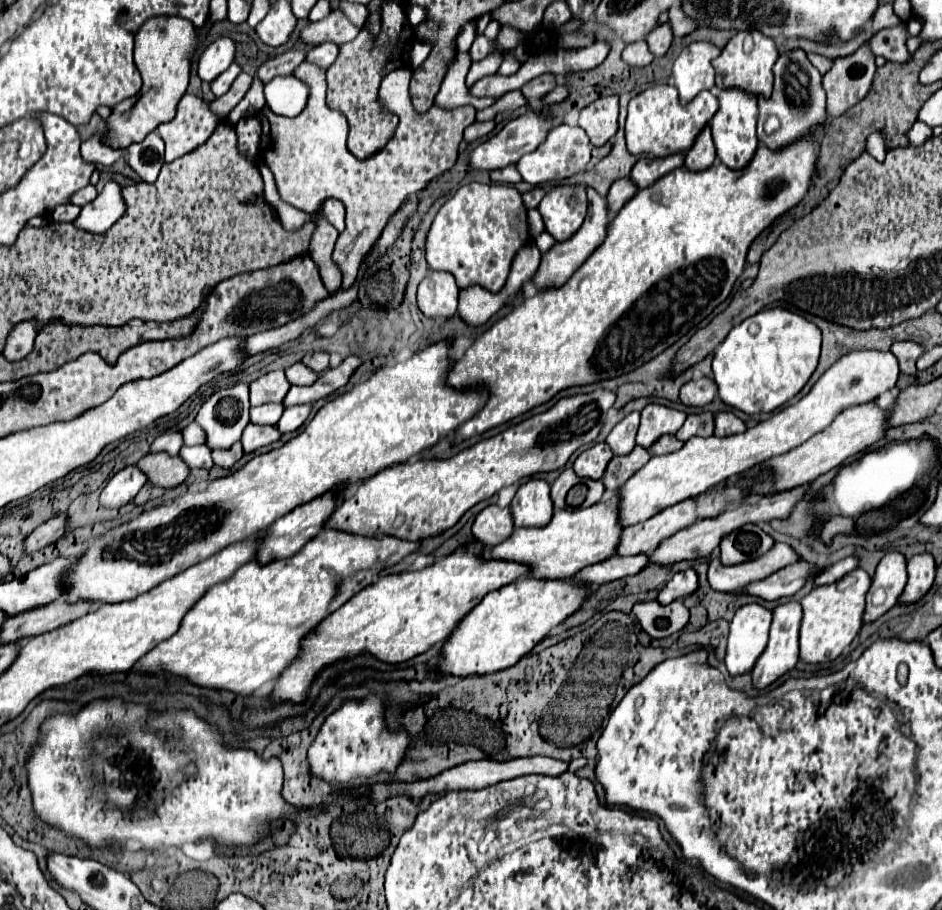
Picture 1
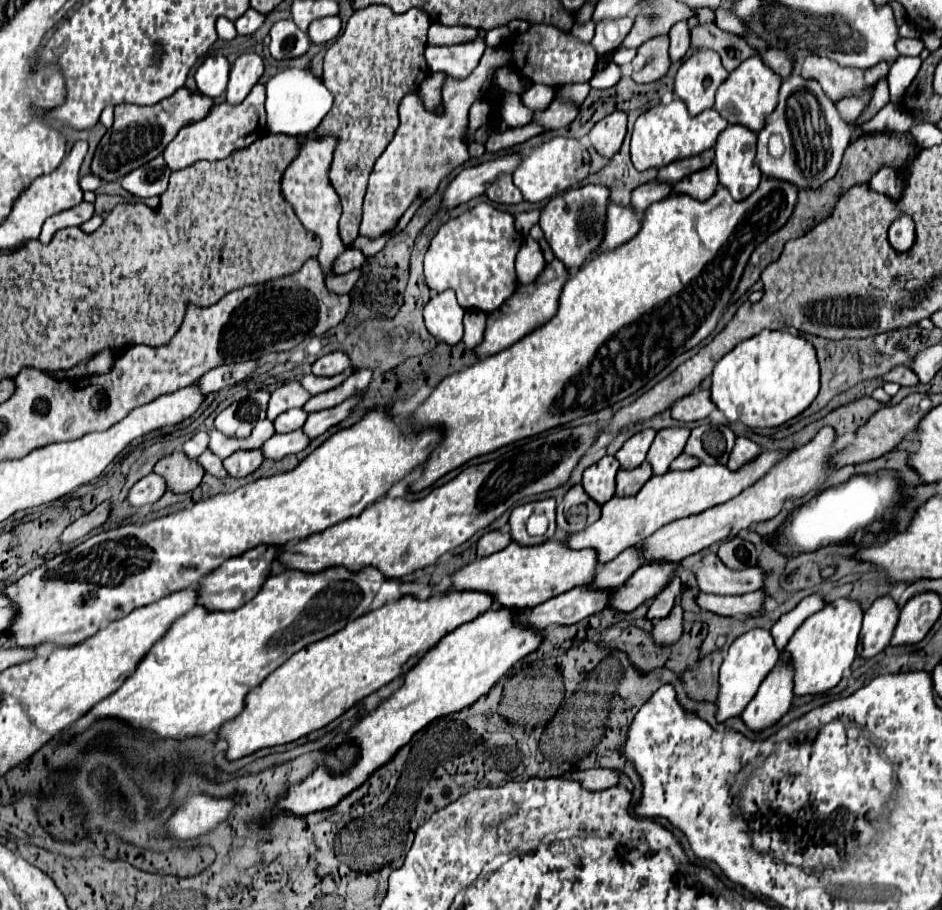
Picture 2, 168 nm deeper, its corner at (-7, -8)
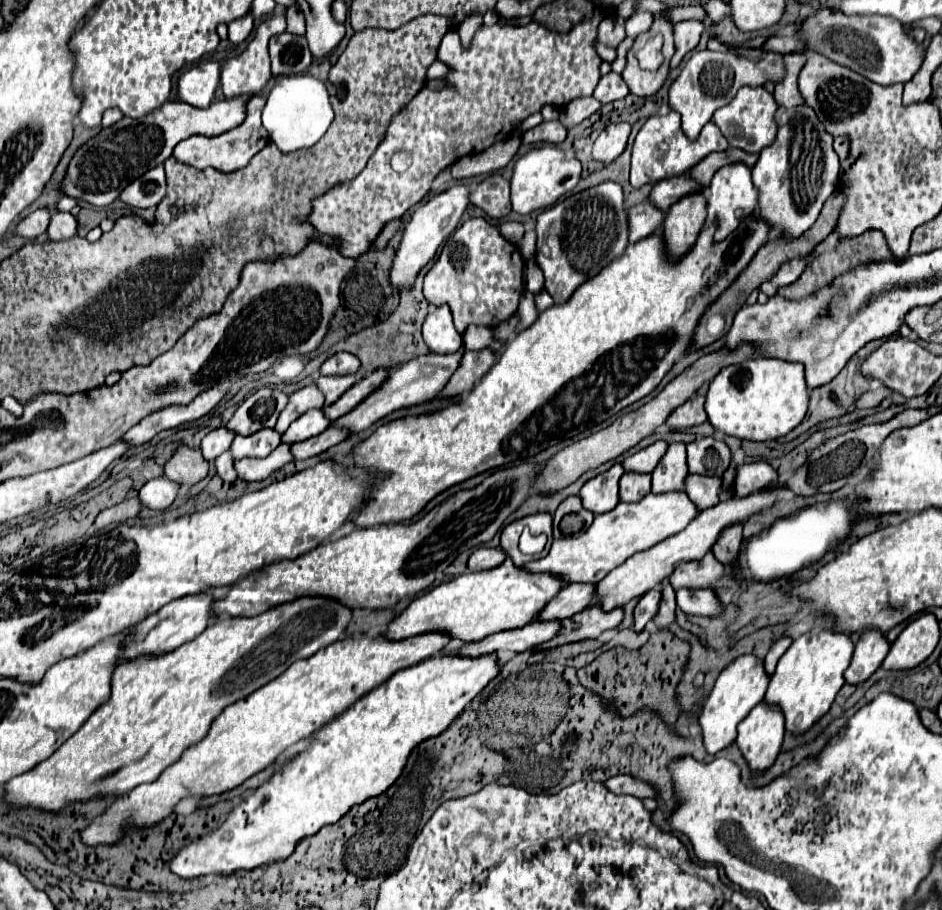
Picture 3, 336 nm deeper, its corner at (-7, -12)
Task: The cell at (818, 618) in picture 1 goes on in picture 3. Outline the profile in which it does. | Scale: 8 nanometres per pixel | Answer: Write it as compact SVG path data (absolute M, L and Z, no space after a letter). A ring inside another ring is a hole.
M822 629L820 633L800 635L788 651L780 657L776 671L770 679L766 701L782 707L786 717L786 729L792 733L806 731L816 719L820 719L832 705L838 689L846 683L844 671L850 665L854 653L854 641L848 633L832 629Z

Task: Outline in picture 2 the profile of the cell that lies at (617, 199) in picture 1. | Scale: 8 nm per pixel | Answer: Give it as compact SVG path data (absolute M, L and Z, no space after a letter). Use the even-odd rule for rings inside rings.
M658 181L640 185L640 187L632 193L632 207L634 207L636 213L642 213L642 211L646 211L652 203L666 199L670 193L672 193L672 185L664 185L664 183L658 183Z

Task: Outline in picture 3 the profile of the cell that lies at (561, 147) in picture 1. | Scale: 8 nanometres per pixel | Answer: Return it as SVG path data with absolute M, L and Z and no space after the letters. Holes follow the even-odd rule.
M546 145L540 149L528 151L524 157L520 157L516 161L514 175L510 179L510 183L512 183L512 209L516 213L528 215L536 209L544 209L544 207L554 205L564 193L568 193L570 189L576 187L580 173L582 173L580 161L576 157L568 159L560 147Z

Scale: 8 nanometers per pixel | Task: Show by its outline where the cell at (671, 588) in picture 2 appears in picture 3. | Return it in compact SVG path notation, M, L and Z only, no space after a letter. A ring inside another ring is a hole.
M650 589L640 599L640 603L634 609L634 629L636 631L642 631L646 627L646 623L656 617L658 607L660 607L660 601L662 601L662 591L660 589Z

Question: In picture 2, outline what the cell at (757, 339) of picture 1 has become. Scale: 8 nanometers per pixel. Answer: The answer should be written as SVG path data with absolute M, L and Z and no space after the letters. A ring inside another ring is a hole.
M762 331L740 345L736 345L728 355L724 355L712 371L712 403L724 413L728 423L744 423L746 427L778 427L800 415L816 399L820 387L820 367L816 351L810 343L804 343L800 337L782 331Z

